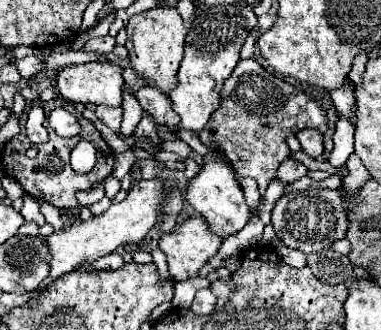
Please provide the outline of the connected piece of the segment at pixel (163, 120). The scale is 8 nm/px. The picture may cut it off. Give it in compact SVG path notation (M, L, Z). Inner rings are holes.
M144 86L136 92L136 98L142 106L144 112L148 112L156 124L160 126L168 126L168 128L176 128L180 118L178 114L172 110L172 102L170 98L166 98L166 94L158 94L158 90Z

